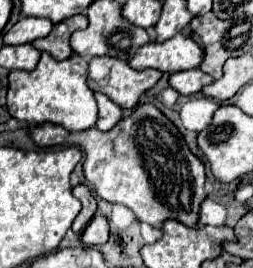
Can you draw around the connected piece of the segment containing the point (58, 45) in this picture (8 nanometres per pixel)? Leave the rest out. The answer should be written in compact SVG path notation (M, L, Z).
M71 16L71 20L63 20L63 24L55 24L51 36L43 40L35 40L33 46L41 52L49 52L51 56L55 56L55 60L67 60L73 54L69 46L69 38L75 30L83 30L83 28L87 28L87 18Z

